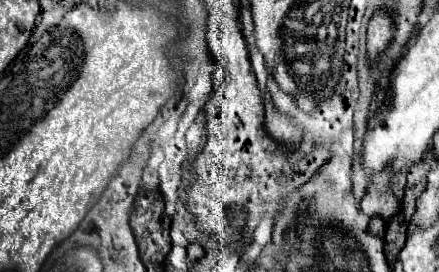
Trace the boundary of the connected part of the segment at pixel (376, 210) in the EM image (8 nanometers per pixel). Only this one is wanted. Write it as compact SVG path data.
M377 174L371 180L371 186L367 194L361 200L361 212L369 218L395 218L401 212L403 202L403 190L405 190L405 176L399 174L395 178L389 178L387 174Z

